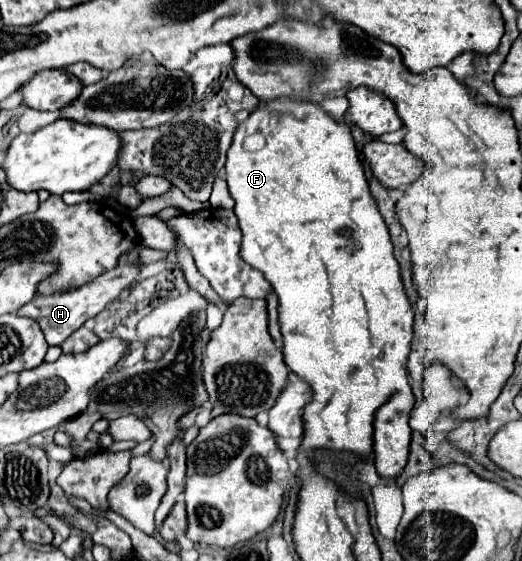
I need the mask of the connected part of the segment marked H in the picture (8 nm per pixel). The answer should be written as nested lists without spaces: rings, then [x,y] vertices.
[[[119,264],[119,268],[113,268],[109,272],[103,272],[101,276],[97,276],[95,280],[87,282],[83,288],[71,290],[71,292],[63,292],[63,294],[49,294],[49,296],[35,296],[29,304],[21,306],[17,310],[17,316],[31,316],[39,322],[47,342],[51,346],[59,346],[67,336],[71,336],[77,328],[83,326],[85,320],[97,316],[103,308],[107,308],[109,302],[113,302],[121,290],[129,288],[135,284],[135,276],[137,276],[139,268],[135,264]]]

